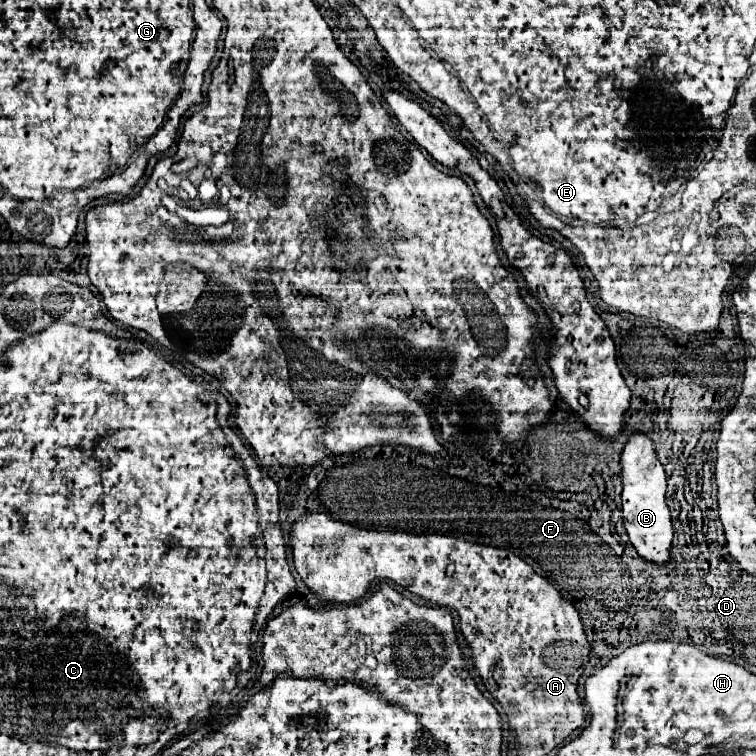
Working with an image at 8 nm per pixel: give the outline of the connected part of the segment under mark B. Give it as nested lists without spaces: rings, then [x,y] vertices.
[[[631,435],[623,455],[621,455],[621,467],[623,467],[623,521],[625,531],[629,531],[629,541],[635,547],[635,551],[655,565],[667,565],[669,563],[669,551],[673,541],[673,525],[669,517],[669,507],[665,503],[665,471],[659,463],[653,443],[647,435]]]

